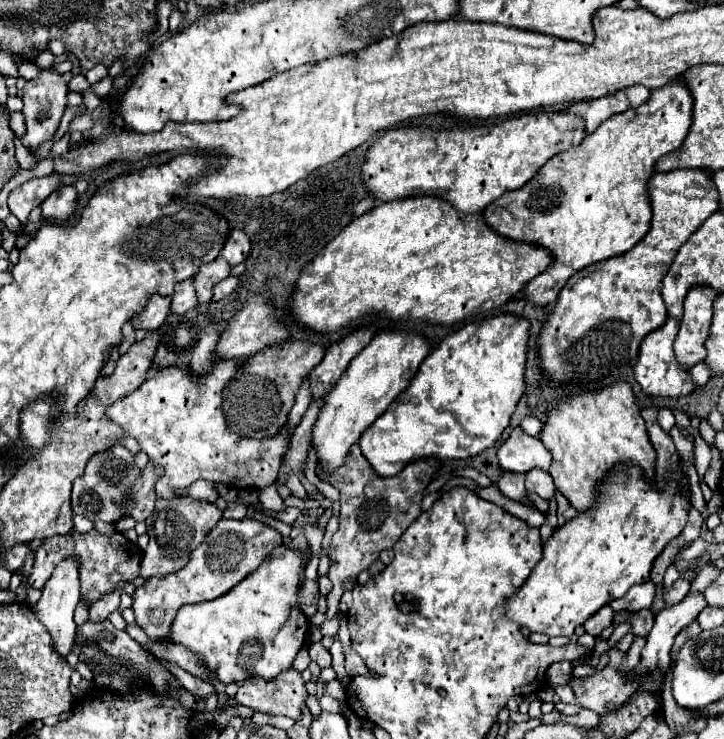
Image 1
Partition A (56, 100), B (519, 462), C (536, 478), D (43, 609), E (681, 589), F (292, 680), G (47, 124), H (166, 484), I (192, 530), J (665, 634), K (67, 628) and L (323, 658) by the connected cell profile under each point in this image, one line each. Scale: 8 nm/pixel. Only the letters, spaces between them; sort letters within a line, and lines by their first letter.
A G
B
C
D K
E
F
H
I
J
L

